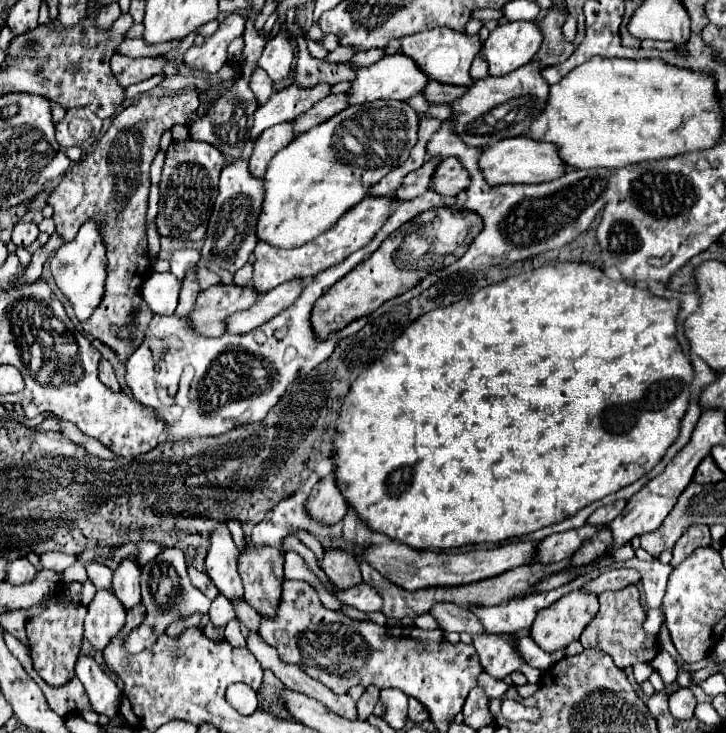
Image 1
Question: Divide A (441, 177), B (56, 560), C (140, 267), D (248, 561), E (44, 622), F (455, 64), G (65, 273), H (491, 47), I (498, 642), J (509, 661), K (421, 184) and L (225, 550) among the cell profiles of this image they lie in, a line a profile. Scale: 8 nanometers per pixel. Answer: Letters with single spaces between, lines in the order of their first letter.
A
B
C
D
E
F
G
H
I J
K
L

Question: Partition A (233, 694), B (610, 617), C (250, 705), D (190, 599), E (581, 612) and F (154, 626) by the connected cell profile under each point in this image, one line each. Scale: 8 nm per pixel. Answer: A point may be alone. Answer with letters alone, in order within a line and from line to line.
A C
B
D F
E

